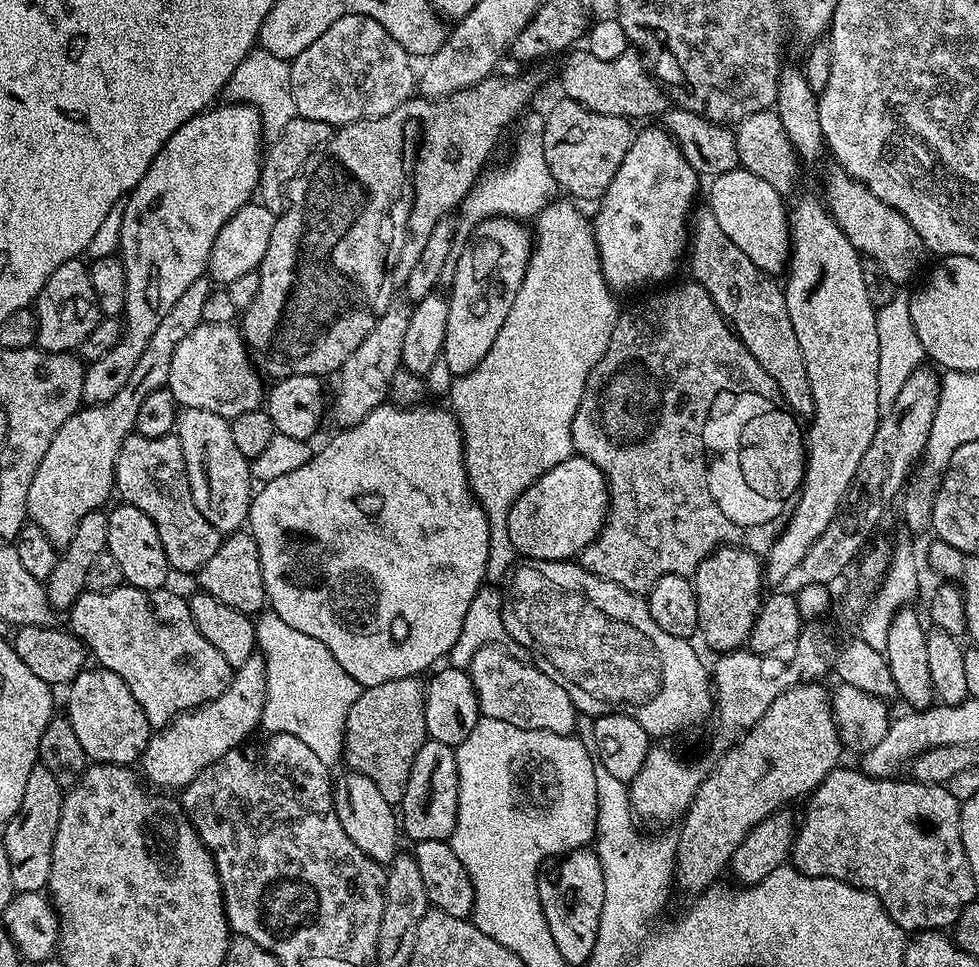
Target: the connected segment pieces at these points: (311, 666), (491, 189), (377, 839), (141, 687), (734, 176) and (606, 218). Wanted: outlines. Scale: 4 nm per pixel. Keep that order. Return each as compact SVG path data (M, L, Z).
M261 611L255 626L258 652L264 658L268 691L264 703L263 731L268 734L292 734L299 741L306 742L306 746L310 746L310 750L314 750L314 755L322 758L324 764L335 766L339 760L341 763L345 755L346 714L350 714L350 706L354 706L360 697L360 684L354 682L354 678L350 678L338 662L334 662L334 654L330 654L318 638L310 638L310 634L302 634L302 630L286 626L276 612Z
M544 116L523 117L524 125L520 128L520 141L508 160L508 165L493 176L485 175L476 187L468 193L468 199L460 205L458 215L454 220L454 231L450 242L450 258L447 271L454 273L458 270L458 262L462 258L464 248L472 239L473 232L483 220L489 216L506 216L524 222L534 218L547 206L557 199L558 189L554 182L554 174L550 174L550 166L546 166L546 154L542 154L542 134L544 133Z
M348 770L345 773L345 776L335 777L332 790L332 803L336 806L338 822L342 822L342 830L346 830L346 838L350 838L350 842L354 842L354 846L358 846L362 854L366 854L381 866L388 866L397 856L401 840L398 835L398 816L394 806L386 802L386 798L382 798L382 790L378 790L378 786L370 782L370 778L355 770Z
M121 586L109 592L84 591L70 609L72 625L70 631L77 639L83 641L87 651L94 657L99 667L109 668L126 686L130 686L130 694L142 706L149 725L160 730L172 723L182 712L190 712L193 708L200 708L206 702L218 698L228 689L232 681L232 669L202 638L198 626L194 626L190 606L187 599L176 592L168 592L167 587L156 588L152 592L144 592L141 588Z
M736 167L721 176L711 177L709 184L712 185L708 188L706 204L711 208L714 218L718 218L718 226L722 226L726 238L730 238L730 242L734 242L734 246L738 246L738 250L742 250L742 254L746 254L746 258L750 258L750 262L754 262L754 266L758 266L762 271L769 274L783 273L790 259L790 237L788 235L789 209L786 204L784 208L785 197L782 193L774 190L770 182L758 178L758 174L750 174L741 167Z
M660 126L660 128L644 128L635 133L632 138L632 145L626 154L626 158L622 162L622 166L618 166L618 174L614 174L614 182L610 182L610 186L604 191L603 196L598 201L600 209L596 212L596 217L591 217L590 223L592 226L592 233L596 239L596 245L600 251L600 265L602 266L602 274L606 278L608 287L612 289L613 293L621 294L620 292L636 292L639 288L644 288L647 284L656 284L659 280L664 280L667 276L672 276L676 272L676 267L682 264L682 257L685 255L686 249L690 244L690 213L693 211L694 203L692 199L696 196L696 187L702 183L701 177L690 166L690 162L686 160L680 152L680 147L675 140L672 139L671 133L668 132L667 127Z

